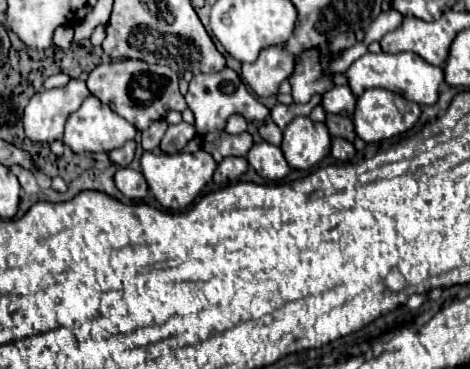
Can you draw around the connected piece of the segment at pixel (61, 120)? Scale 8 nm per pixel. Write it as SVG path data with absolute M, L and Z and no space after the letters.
M71 79L69 85L61 89L35 93L23 115L25 135L35 143L53 143L61 139L67 117L77 111L89 95L85 81L79 79Z

